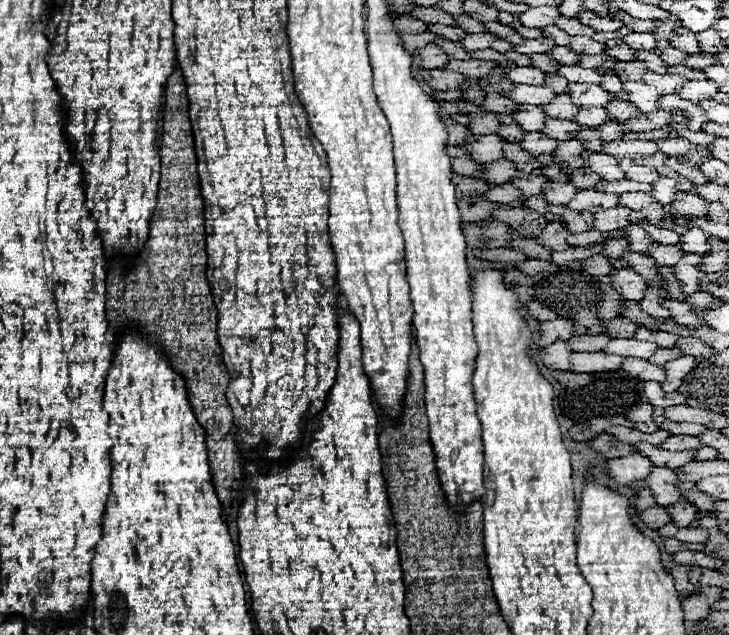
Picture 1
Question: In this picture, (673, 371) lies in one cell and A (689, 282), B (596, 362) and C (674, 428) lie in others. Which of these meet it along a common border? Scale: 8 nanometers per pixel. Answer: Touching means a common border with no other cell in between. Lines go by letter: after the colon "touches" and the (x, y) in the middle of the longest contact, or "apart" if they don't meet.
A: apart
B: apart
C: apart

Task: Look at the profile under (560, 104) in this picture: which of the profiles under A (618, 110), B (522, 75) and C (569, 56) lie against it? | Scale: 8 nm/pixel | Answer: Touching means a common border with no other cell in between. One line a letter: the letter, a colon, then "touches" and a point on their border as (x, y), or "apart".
A: apart
B: apart
C: apart

